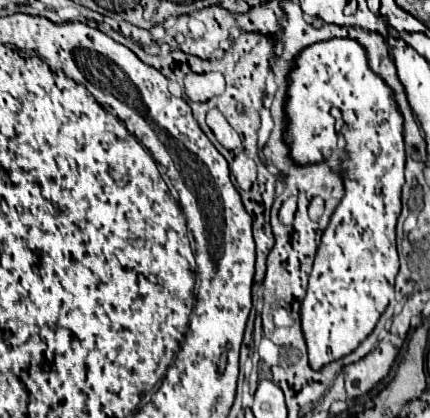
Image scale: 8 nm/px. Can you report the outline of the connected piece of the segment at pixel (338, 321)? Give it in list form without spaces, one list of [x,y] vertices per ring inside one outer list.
[[[328,39],[318,41],[304,47],[296,57],[296,67],[290,71],[290,157],[298,165],[316,165],[320,161],[330,161],[332,157],[324,157],[324,145],[318,145],[318,129],[312,129],[312,123],[320,123],[328,127],[328,133],[336,133],[334,117],[330,109],[336,107],[342,111],[346,127],[342,129],[342,137],[346,139],[344,155],[340,157],[342,181],[344,181],[344,197],[336,211],[332,213],[332,221],[322,235],[322,243],[318,247],[314,267],[308,281],[308,293],[300,307],[302,333],[310,353],[310,367],[320,371],[324,365],[342,359],[352,353],[376,327],[380,315],[388,307],[394,297],[394,279],[398,273],[398,253],[396,253],[396,219],[401,213],[401,193],[404,185],[404,139],[402,139],[402,115],[394,107],[394,97],[390,95],[390,87],[378,75],[374,75],[366,61],[366,51],[360,43],[352,39]]]

